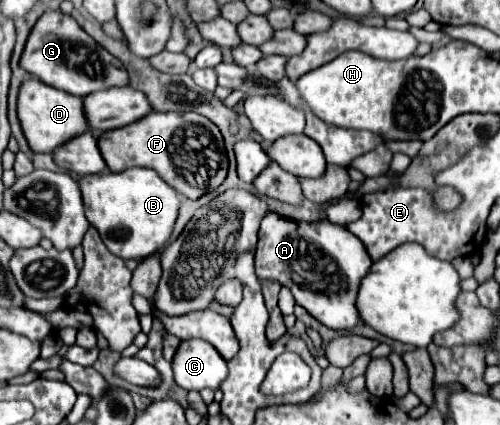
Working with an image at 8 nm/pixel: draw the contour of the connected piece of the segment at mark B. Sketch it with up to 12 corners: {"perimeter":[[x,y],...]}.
{"perimeter":[[154,170],[78,182],[86,218],[128,260],[160,250],[180,198]]}

